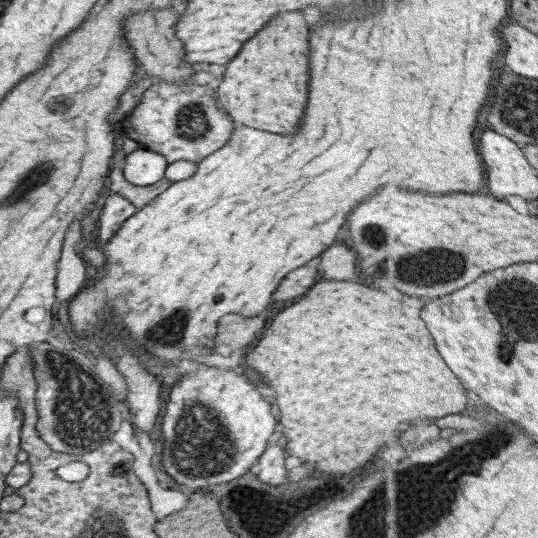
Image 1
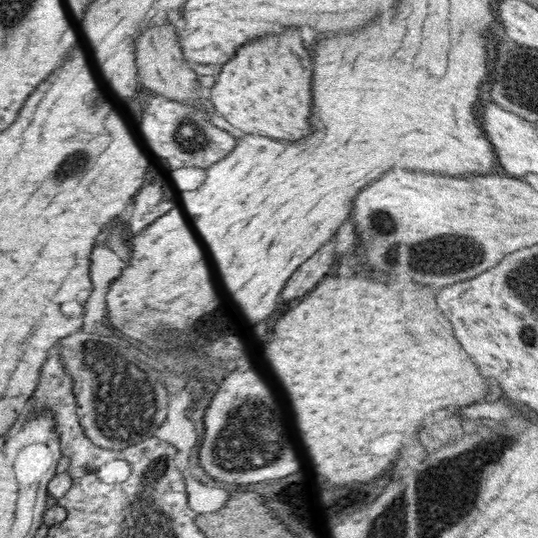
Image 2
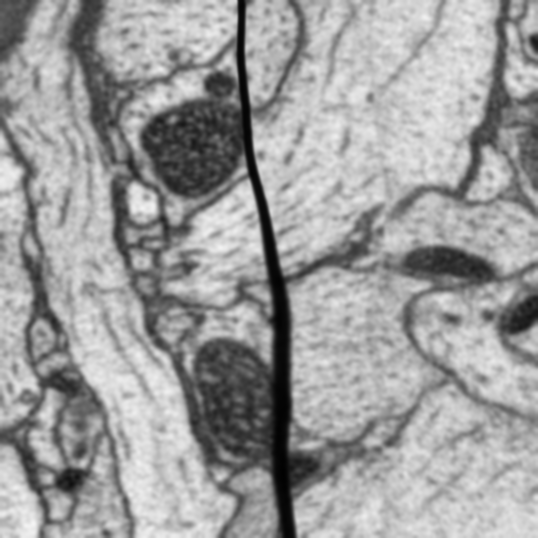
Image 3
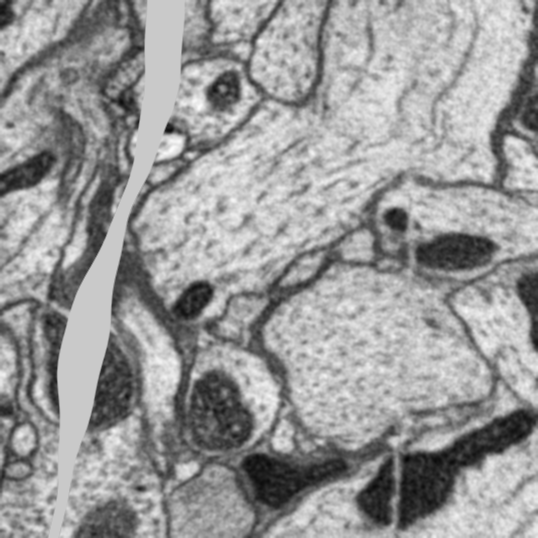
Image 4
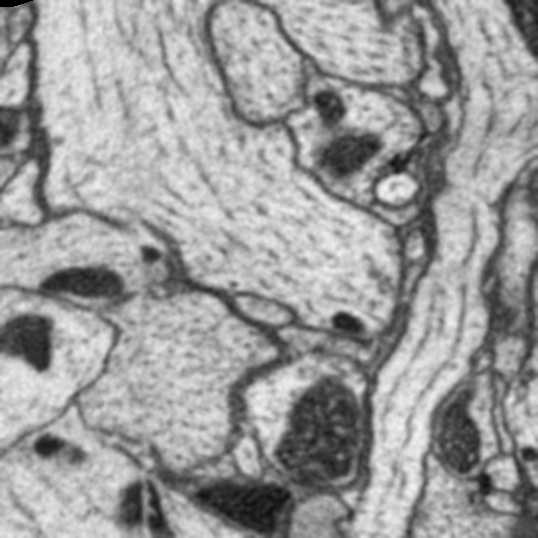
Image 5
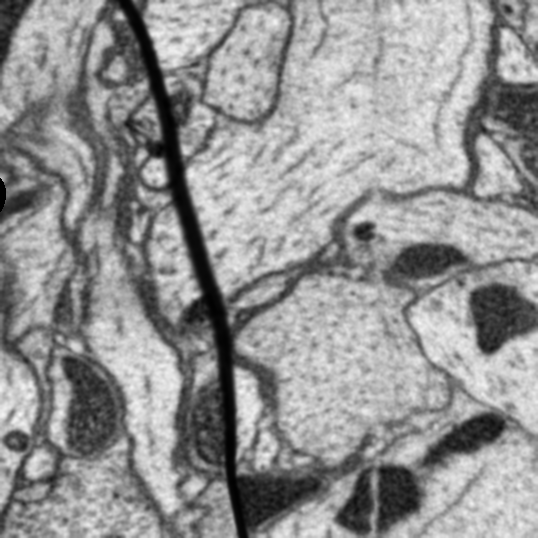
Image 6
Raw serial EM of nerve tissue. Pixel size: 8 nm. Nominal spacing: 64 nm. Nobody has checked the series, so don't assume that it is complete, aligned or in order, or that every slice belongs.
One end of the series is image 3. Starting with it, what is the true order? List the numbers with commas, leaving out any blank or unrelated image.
3, 5, 6, 4, 1, 2

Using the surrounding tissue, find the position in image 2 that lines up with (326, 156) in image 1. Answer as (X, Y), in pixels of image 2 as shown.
(330, 149)

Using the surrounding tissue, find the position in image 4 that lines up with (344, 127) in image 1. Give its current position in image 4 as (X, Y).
(362, 110)

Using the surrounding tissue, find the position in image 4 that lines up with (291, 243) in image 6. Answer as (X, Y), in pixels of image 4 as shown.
(328, 223)

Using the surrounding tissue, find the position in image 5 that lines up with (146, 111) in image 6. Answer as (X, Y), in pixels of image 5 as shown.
(405, 126)

